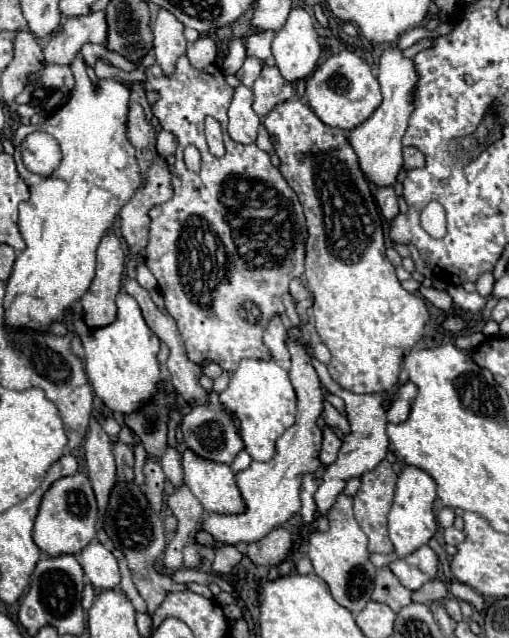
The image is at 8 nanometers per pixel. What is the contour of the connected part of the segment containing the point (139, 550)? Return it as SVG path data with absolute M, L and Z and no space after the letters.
M120 479L114 483L110 491L108 507L106 507L106 517L102 521L102 529L110 539L108 547L118 549L126 557L128 569L132 573L132 581L140 597L148 605L148 615L152 615L158 609L158 605L166 599L166 593L186 589L186 585L174 583L170 577L160 575L156 569L156 557L160 557L166 547L164 521L162 521L162 515L150 507L148 495L140 485L136 485L134 481L120 481Z

